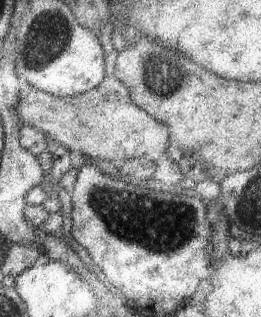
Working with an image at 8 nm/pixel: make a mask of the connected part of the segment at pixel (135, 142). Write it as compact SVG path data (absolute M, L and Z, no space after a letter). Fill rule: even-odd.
M109 76L99 88L75 98L59 98L33 85L31 88L21 98L21 118L27 124L43 130L47 136L55 138L65 148L73 152L79 150L91 158L109 162L127 158L147 158L159 162L167 158L169 128L133 104L129 88L115 76Z

